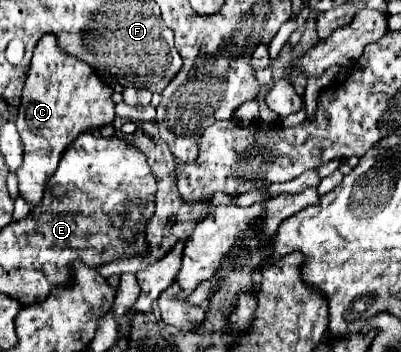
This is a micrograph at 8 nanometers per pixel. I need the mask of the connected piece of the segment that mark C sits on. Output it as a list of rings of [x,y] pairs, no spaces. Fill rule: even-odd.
[[[54,34],[42,36],[32,56],[16,118],[16,126],[24,142],[24,162],[18,170],[18,188],[32,206],[42,202],[46,180],[54,174],[64,148],[78,134],[114,120],[112,92],[114,90],[90,64],[62,52]]]

